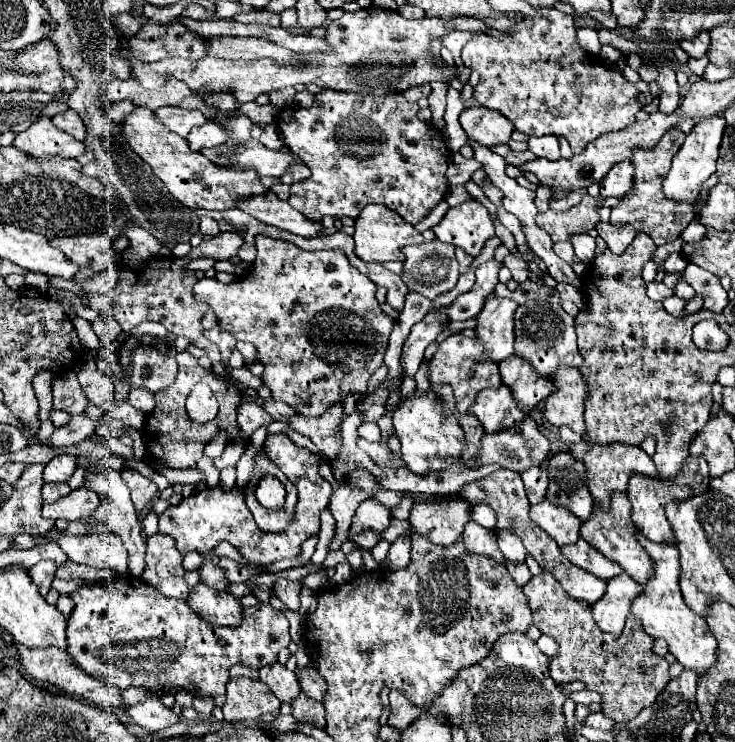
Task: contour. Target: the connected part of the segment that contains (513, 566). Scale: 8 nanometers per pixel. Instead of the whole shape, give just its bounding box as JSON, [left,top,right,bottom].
[506,559,532,587]

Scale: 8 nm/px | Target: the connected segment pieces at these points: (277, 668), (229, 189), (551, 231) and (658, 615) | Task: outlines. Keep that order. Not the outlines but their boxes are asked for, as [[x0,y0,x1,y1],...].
[[260,663,300,703],[122,107,266,211],[536,195,602,243],[632,533,718,675]]

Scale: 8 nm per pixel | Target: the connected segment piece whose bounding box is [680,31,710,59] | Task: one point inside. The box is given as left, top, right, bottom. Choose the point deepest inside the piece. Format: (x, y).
(698, 47)

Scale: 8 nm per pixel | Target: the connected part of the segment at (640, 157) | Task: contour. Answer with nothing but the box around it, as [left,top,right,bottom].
[610,129,692,245]

